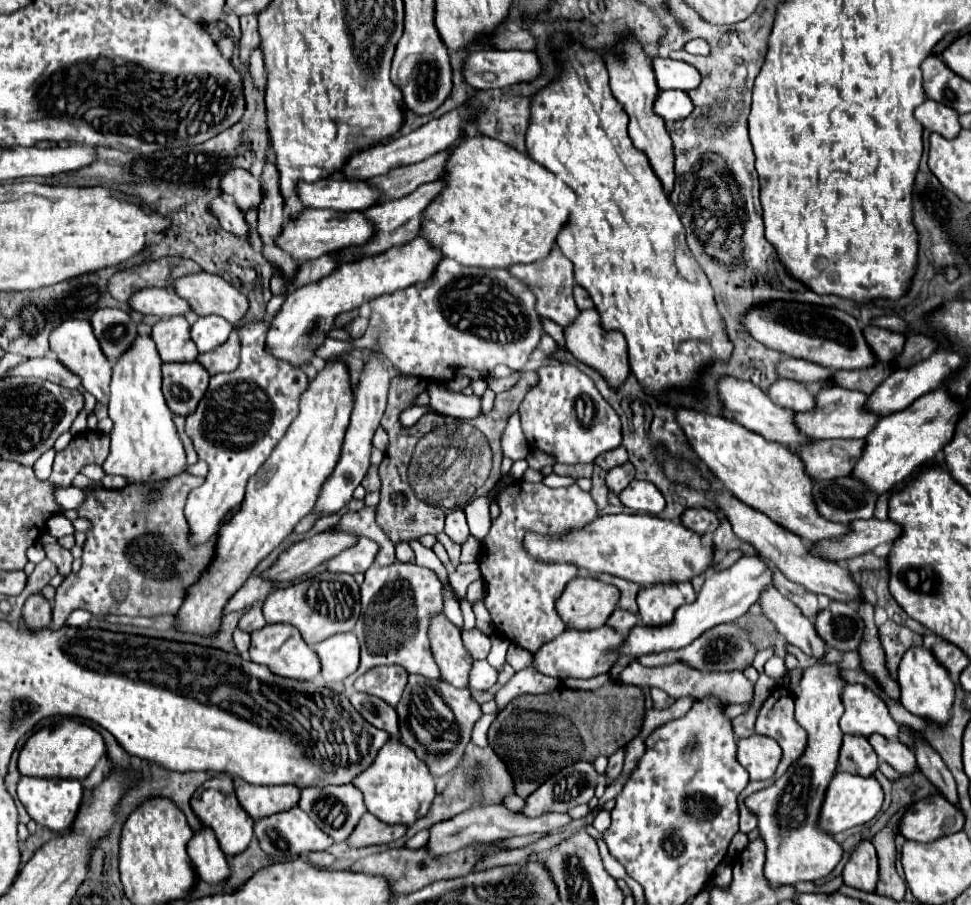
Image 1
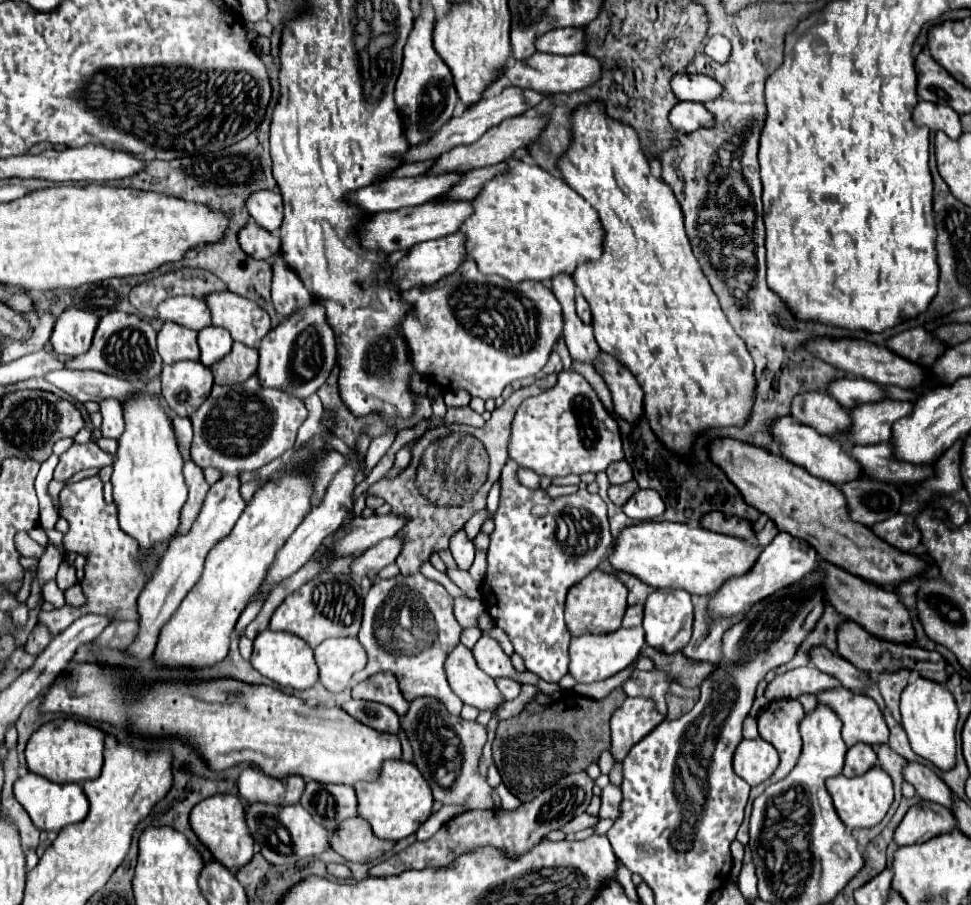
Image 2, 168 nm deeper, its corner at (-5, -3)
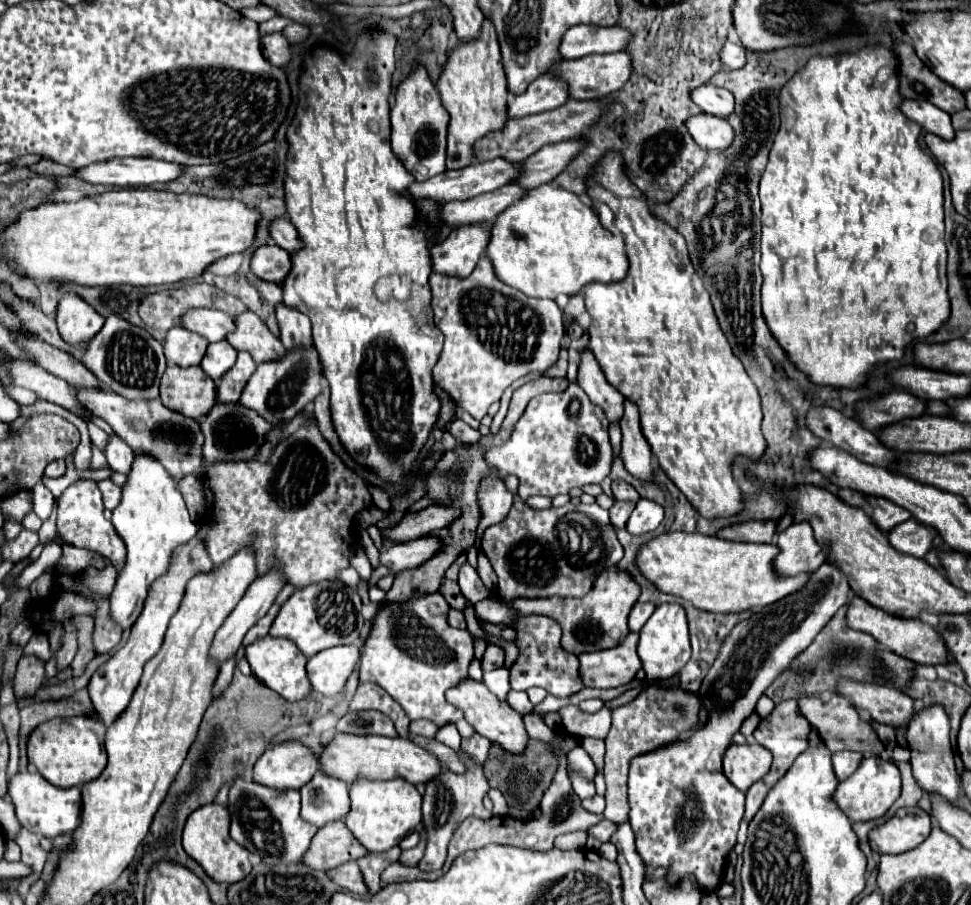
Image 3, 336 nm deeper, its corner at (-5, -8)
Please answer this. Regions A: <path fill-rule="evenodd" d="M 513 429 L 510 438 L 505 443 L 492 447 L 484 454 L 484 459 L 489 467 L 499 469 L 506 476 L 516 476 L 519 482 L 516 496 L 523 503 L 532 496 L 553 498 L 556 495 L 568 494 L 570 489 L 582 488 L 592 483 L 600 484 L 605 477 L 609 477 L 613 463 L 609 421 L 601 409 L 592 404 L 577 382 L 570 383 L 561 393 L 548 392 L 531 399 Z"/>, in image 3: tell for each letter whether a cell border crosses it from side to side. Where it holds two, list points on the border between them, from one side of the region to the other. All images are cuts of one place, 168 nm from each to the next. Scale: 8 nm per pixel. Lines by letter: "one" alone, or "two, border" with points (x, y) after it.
A: one

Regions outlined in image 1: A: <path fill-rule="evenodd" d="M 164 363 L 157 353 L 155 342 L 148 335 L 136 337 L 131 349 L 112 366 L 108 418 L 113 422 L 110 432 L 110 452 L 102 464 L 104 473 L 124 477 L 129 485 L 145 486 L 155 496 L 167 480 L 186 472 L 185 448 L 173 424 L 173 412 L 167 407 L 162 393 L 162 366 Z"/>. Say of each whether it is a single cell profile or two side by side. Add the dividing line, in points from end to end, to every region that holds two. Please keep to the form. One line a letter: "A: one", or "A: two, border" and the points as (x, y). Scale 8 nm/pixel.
A: one

